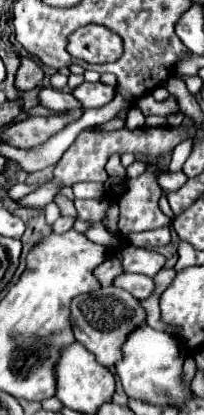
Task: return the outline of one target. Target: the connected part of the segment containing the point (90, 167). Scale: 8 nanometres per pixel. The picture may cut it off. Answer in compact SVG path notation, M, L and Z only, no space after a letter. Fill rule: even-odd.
M179 125L179 127L139 127L139 129L117 129L117 131L99 131L99 129L83 129L75 143L63 153L63 157L59 159L59 163L55 165L53 169L53 179L47 181L45 185L41 185L37 191L17 199L17 205L19 207L45 207L53 201L53 197L59 193L61 187L71 187L79 181L99 181L99 183L105 183L107 181L107 173L105 173L105 163L107 159L117 153L117 155L123 155L123 153L133 153L133 155L139 155L139 157L145 157L145 159L155 159L159 155L165 155L169 151L173 151L181 141L187 139L187 127L185 125Z

